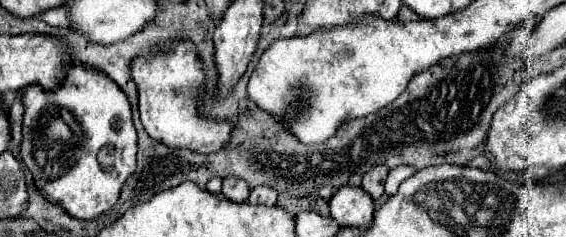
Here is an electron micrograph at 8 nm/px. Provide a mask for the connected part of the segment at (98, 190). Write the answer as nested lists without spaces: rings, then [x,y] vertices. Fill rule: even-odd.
[[[71,62],[63,84],[49,92],[45,92],[39,84],[29,84],[21,90],[21,102],[25,106],[21,160],[31,170],[37,190],[51,202],[65,208],[71,216],[81,220],[91,220],[113,208],[125,180],[135,172],[137,154],[137,132],[125,92],[99,68]],[[59,110],[67,110],[77,126],[67,126],[59,118]]]

